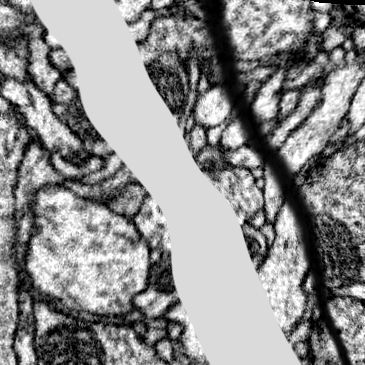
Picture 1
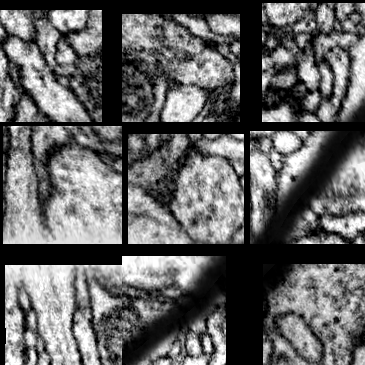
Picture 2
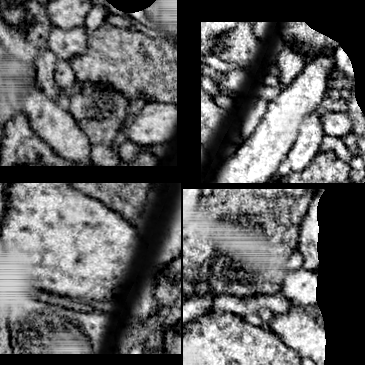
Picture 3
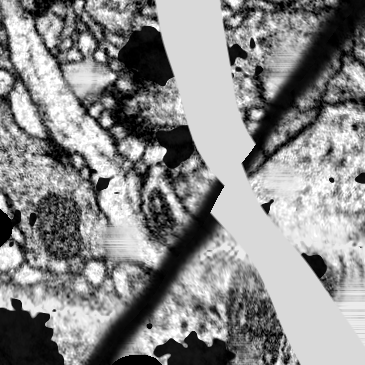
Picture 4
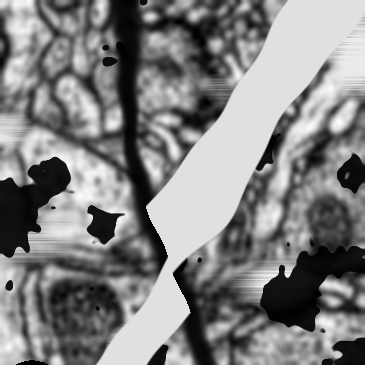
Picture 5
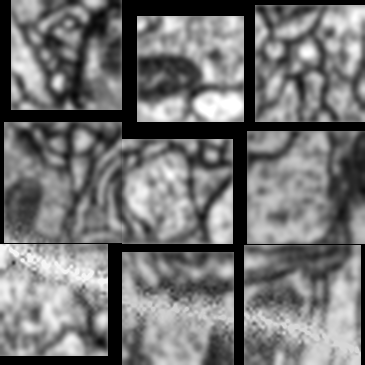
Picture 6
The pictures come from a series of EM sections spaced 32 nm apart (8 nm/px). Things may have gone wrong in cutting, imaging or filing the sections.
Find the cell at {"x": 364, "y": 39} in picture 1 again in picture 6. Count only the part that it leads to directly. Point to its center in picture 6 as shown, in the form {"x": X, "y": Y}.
{"x": 27, "y": 9}

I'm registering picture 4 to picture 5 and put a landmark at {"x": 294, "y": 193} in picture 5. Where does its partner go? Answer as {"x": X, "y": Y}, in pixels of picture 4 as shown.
{"x": 90, "y": 186}

